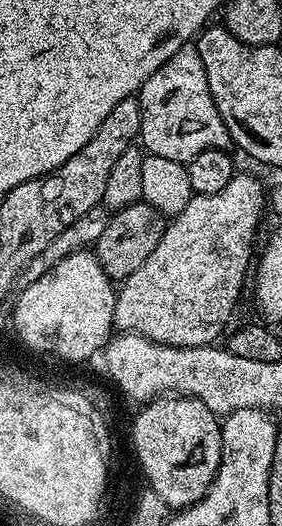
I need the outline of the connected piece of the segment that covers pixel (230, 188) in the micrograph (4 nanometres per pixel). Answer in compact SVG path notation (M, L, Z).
M237 172L233 174L230 184L226 184L226 188L222 188L222 192L214 192L213 194L193 194L190 204L186 204L186 208L182 208L182 212L178 212L164 227L164 235L162 240L158 240L158 248L154 248L154 252L150 252L150 256L146 256L146 260L142 263L142 268L138 268L138 272L134 272L129 278L123 279L122 285L116 292L116 307L114 308L115 329L120 332L129 334L141 334L155 342L161 342L167 346L210 346L217 341L216 338L224 330L224 325L232 318L232 313L236 310L236 301L240 298L240 293L244 290L244 277L249 277L250 267L254 262L254 254L252 258L252 245L256 242L256 229L260 226L260 213L264 210L264 186L252 174L243 174Z

